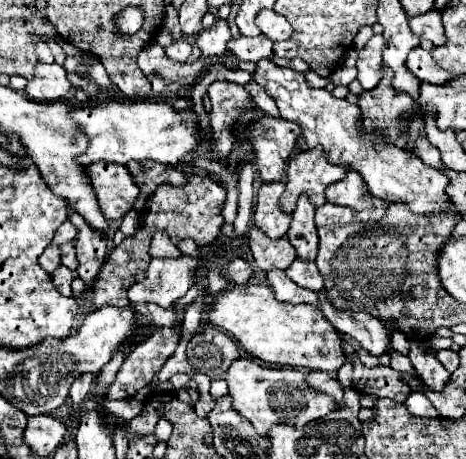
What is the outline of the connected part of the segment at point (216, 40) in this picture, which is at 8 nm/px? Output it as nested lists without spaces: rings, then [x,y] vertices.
[[[218,21],[212,29],[204,29],[198,37],[196,37],[196,45],[202,51],[202,59],[208,57],[220,57],[226,51],[226,43],[232,39],[228,23],[226,21]]]

